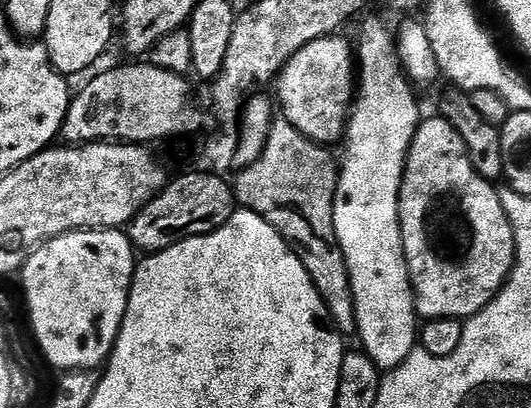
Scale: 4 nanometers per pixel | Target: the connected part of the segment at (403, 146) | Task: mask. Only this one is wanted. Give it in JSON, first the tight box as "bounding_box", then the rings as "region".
{"bounding_box":[334,18,420,372],"region":[[[378,18],[365,19],[356,42],[356,93],[344,135],[346,151],[342,158],[340,154],[334,227],[350,273],[358,321],[356,338],[382,372],[398,367],[416,349],[420,338],[420,315],[414,304],[398,219],[398,192],[420,121],[413,92],[398,63],[392,30]]]}

